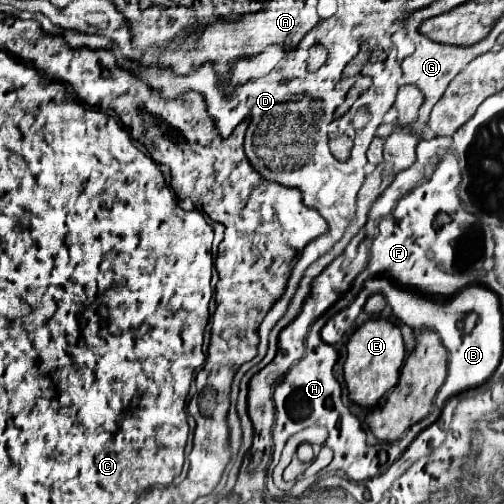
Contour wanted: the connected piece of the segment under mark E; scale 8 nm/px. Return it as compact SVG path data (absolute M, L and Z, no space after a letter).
M384 319L366 321L354 335L348 339L348 357L344 363L344 381L348 387L348 397L366 409L374 409L382 397L396 387L400 377L400 367L404 363L404 341L396 325Z

